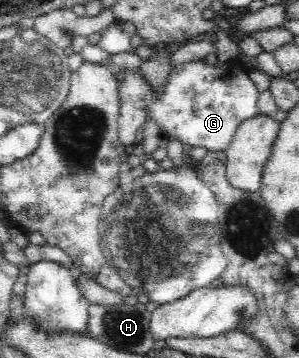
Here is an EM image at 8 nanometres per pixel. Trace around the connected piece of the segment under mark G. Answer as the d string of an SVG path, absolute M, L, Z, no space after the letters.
M197 60L173 66L167 84L161 90L154 91L141 70L126 70L119 68L122 76L116 76L120 94L120 116L118 119L119 141L121 145L135 145L138 130L145 128L145 119L153 119L160 130L168 137L179 139L183 145L193 148L205 148L209 152L225 151L235 137L237 128L244 120L257 116L257 98L259 91L248 77L248 69L239 62L230 62L223 68L208 65L205 61Z

